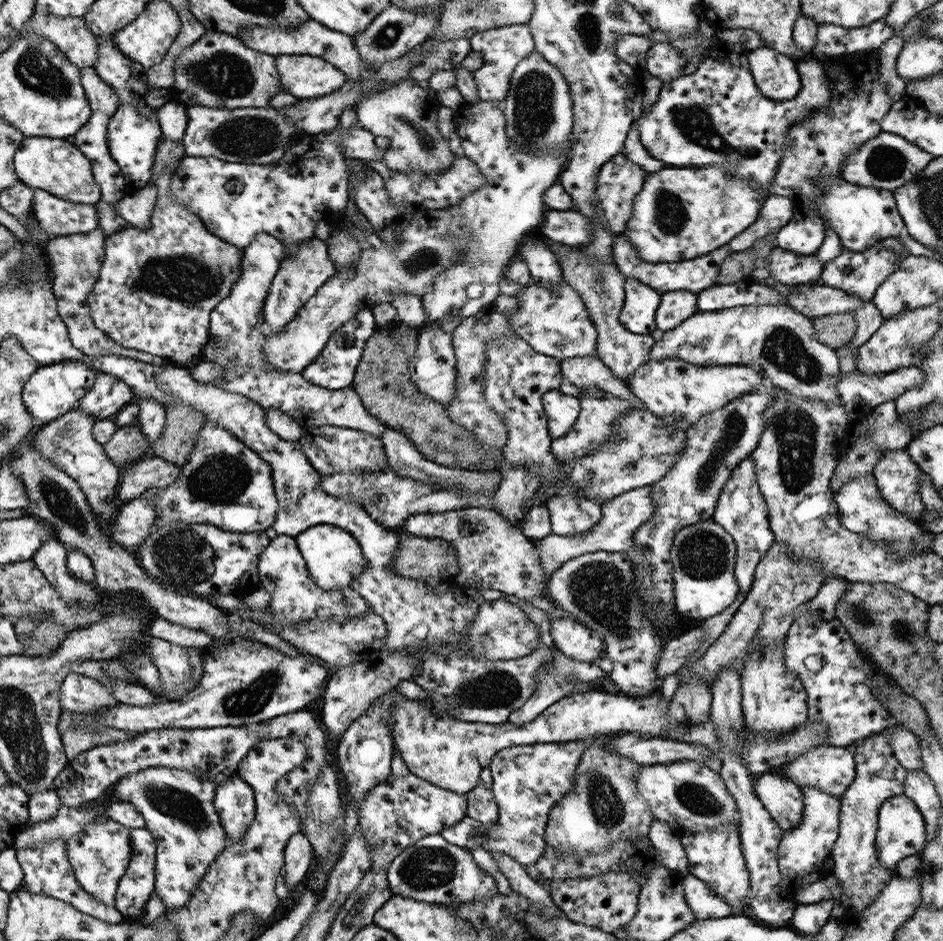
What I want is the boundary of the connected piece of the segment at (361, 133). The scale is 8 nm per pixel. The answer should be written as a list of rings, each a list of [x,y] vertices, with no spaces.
[[[349,128],[341,134],[341,151],[344,159],[382,160],[385,150],[376,149],[374,135],[364,128]]]

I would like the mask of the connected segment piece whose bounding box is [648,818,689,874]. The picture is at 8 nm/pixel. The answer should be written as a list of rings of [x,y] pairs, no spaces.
[[[655,818],[649,827],[648,840],[656,849],[662,865],[684,874],[689,872],[684,846],[680,839],[673,835],[668,823]]]

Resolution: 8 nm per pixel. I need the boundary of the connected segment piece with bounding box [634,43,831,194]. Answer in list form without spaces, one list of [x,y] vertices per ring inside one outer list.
[[[742,43],[737,47],[733,44],[712,46],[694,73],[663,83],[658,101],[651,107],[651,111],[642,114],[634,122],[638,127],[641,143],[653,158],[665,162],[666,166],[678,168],[719,166],[727,174],[744,180],[753,180],[759,184],[761,190],[773,194],[772,183],[785,152],[789,128],[802,122],[811,112],[823,110],[830,103],[831,80],[821,58],[804,60],[799,63],[801,89],[798,95],[793,100],[786,101],[768,99],[760,93],[750,72],[747,56],[751,52],[750,46]]]

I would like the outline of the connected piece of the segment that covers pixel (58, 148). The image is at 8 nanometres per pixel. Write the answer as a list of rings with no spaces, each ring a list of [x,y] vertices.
[[[25,137],[13,159],[20,180],[32,189],[41,188],[62,200],[80,204],[95,205],[101,198],[100,186],[94,178],[93,161],[71,139]]]

